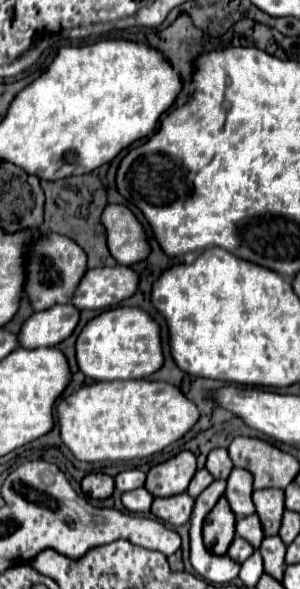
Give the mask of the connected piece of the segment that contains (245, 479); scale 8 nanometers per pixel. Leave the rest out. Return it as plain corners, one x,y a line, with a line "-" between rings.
233,468
229,480
227,480
227,492
225,498
231,504
231,510
237,518
245,518
255,514
255,504
251,500
253,494
253,476
247,470

